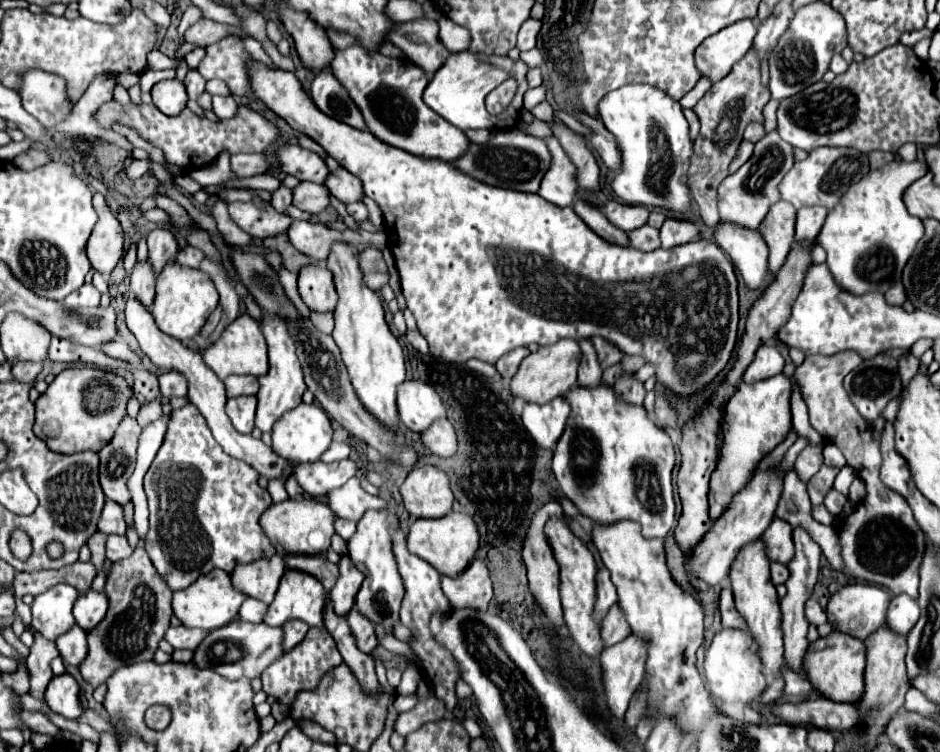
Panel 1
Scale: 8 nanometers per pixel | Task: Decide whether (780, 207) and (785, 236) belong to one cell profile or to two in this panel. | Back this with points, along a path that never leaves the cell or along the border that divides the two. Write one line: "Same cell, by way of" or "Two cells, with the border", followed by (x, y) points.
Same cell, by way of (779, 231)

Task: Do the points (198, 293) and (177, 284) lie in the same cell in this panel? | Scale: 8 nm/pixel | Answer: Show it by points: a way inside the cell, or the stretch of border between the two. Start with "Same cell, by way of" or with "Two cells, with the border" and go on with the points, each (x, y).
Same cell, by way of (188, 290)

